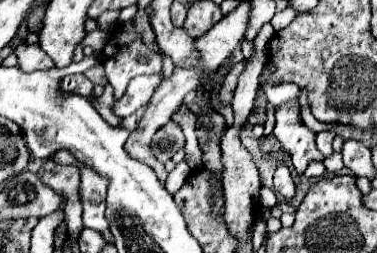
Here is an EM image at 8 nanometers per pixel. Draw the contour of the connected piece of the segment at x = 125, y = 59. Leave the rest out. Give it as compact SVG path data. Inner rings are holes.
M132 23L120 25L112 35L106 47L102 49L102 63L106 67L106 77L118 97L124 95L128 83L136 75L152 75L162 71L160 55L146 49L140 35L132 29ZM140 57L148 59L146 63Z

